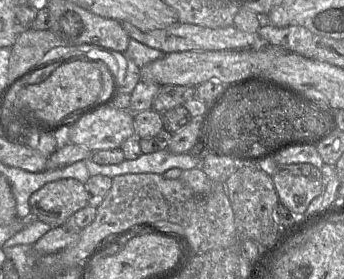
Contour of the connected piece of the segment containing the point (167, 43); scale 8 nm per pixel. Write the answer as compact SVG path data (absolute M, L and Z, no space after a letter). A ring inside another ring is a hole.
M120 22L130 37L146 46L160 50L164 54L182 51L219 51L229 49L244 49L261 44L258 34L247 33L235 25L224 28L208 28L189 23L174 23L163 29L142 31L128 22Z

